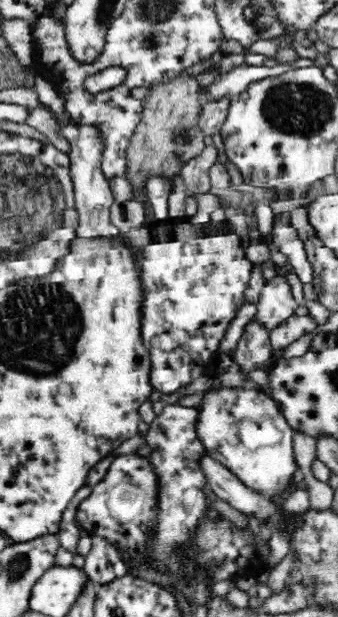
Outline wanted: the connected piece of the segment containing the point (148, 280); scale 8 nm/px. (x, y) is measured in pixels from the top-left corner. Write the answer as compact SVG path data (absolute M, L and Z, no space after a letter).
M193 225L191 229L190 242L172 240L136 249L139 262L143 263L143 283L148 290L148 302L144 302L144 344L148 348L151 365L149 386L152 392L160 392L162 395L188 388L195 379L205 374L204 369L207 366L215 362L220 340L224 338L228 324L244 304L243 294L252 266L246 259L236 234L208 237L202 234L200 225Z

